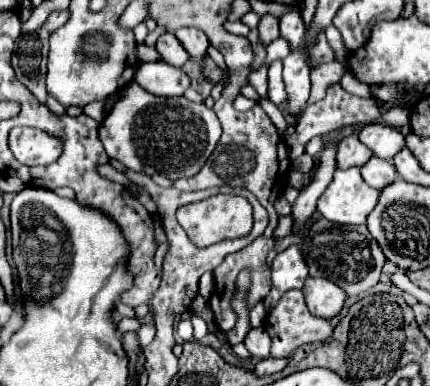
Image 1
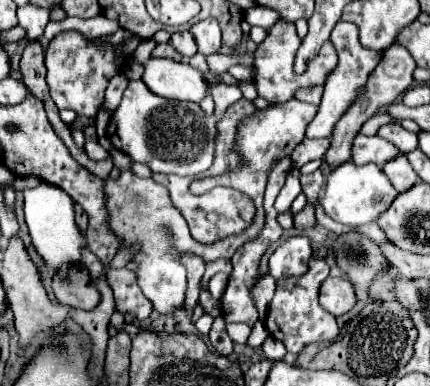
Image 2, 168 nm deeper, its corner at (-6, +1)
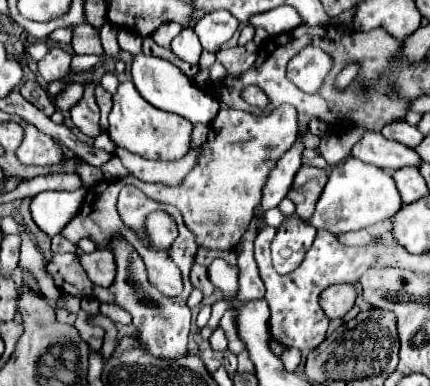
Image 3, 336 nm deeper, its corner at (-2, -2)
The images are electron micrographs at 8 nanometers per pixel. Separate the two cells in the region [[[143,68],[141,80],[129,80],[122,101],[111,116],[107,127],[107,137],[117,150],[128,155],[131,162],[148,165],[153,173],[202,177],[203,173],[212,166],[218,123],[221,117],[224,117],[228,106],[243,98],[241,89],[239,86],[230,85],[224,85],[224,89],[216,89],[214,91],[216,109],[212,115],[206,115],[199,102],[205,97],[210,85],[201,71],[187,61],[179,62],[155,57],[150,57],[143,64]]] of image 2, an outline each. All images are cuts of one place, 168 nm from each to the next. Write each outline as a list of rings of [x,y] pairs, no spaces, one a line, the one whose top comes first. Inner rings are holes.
[[[150,57],[143,68],[141,81],[165,99],[199,103],[210,87],[201,71],[187,61]]]
[[[129,80],[120,105],[111,116],[107,127],[107,137],[110,138],[109,140],[117,150],[128,155],[131,162],[148,165],[153,173],[202,177],[203,173],[212,166],[217,126],[221,117],[224,117],[228,106],[242,98],[243,94],[239,86],[224,85],[224,89],[214,91],[216,109],[212,115],[206,115],[199,103],[165,99],[152,93],[141,80]]]

